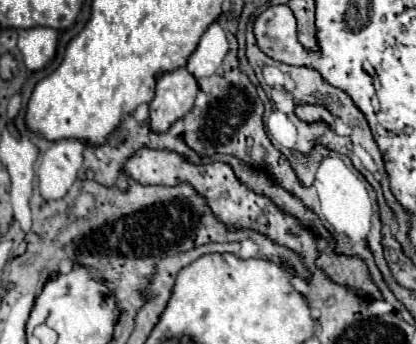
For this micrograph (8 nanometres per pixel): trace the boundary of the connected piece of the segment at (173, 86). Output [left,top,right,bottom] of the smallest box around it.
[149,67,199,131]

